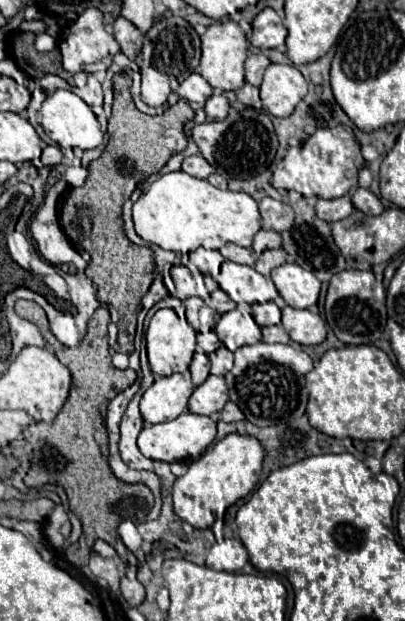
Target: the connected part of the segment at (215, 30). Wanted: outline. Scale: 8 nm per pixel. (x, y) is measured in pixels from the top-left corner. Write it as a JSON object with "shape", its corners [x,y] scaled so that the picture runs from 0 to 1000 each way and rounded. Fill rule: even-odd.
{"shape":[[[553,31],[509,47],[499,56],[499,95],[489,105],[489,118],[543,147],[583,147],[602,137],[602,98],[607,98],[612,66],[588,37]]]}

